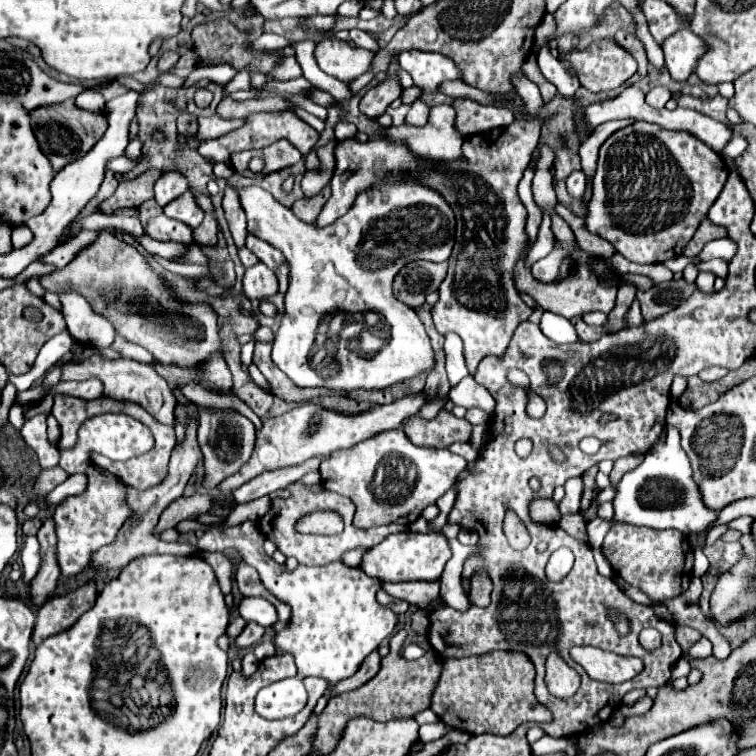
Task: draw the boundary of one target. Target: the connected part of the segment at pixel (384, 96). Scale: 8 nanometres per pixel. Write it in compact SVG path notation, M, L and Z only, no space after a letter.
M397 56L393 58L393 62L391 62L391 66L389 66L389 76L391 76L391 78L385 80L385 82L381 82L379 86L369 88L369 90L365 92L365 96L361 98L361 102L359 102L359 110L361 110L371 122L373 122L377 116L385 114L387 106L399 96L401 86L399 86L399 78L397 78L395 70L399 70Z

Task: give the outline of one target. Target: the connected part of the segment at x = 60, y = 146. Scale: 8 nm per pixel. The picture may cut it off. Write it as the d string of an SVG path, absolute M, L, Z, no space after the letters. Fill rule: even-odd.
M65 100L63 104L53 104L53 106L43 106L33 112L33 126L37 128L39 122L39 132L37 140L43 150L43 154L49 158L53 164L55 172L69 164L71 160L83 158L99 140L99 136L105 134L107 130L107 116L105 114L91 114L75 108L73 100Z

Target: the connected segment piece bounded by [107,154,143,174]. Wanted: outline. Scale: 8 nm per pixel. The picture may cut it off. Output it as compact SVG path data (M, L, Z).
M143 154L139 156L139 160L129 160L127 156L121 156L121 158L115 158L115 160L109 160L107 168L109 168L109 170L115 170L115 172L119 172L119 174L129 174L141 160L143 160Z

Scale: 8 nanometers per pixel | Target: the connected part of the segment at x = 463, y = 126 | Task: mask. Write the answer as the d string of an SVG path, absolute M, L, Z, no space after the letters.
M457 100L453 108L457 112L455 126L465 136L483 134L493 128L505 128L513 122L513 114L509 110L481 106L471 100Z

